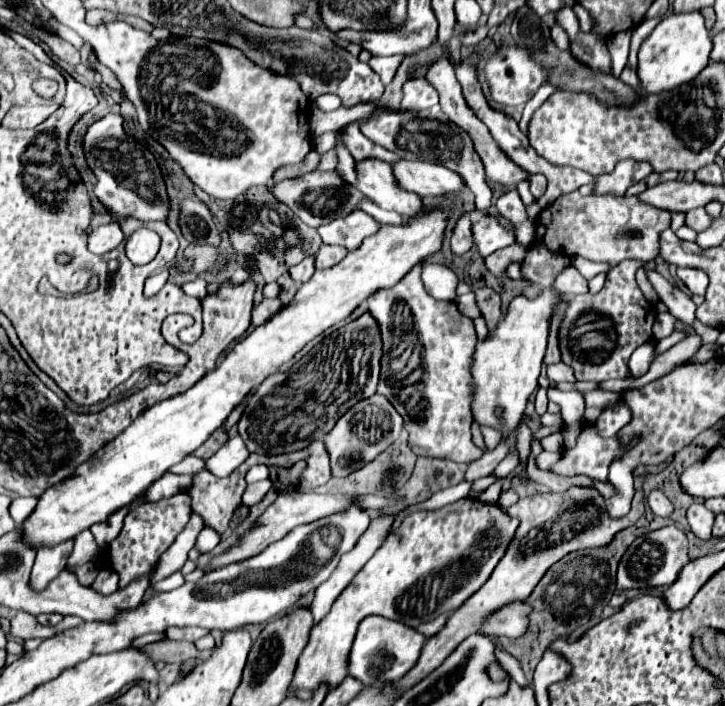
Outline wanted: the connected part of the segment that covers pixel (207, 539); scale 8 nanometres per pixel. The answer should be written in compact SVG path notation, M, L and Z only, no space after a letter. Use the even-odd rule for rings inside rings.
M203 527L203 531L199 533L195 545L201 553L207 553L209 549L215 549L219 545L219 541L221 541L221 535L213 527Z

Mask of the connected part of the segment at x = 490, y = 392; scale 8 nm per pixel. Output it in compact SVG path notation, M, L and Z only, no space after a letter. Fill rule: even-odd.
M553 289L541 291L537 297L527 299L523 295L515 297L509 307L507 315L501 323L489 331L485 341L479 341L473 355L473 417L481 425L495 427L499 431L511 431L519 425L527 399L537 389L537 377L541 373L549 323L553 313L559 309L561 297ZM495 407L503 407L501 419L495 417Z

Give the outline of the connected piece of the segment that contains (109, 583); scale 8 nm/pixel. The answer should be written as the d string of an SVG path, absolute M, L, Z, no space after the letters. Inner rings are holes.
M101 569L91 587L103 595L110 595L118 589L119 576L112 569Z

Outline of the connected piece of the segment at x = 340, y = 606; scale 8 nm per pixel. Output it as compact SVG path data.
M459 499L435 511L417 511L407 515L401 525L387 537L385 545L365 563L343 593L331 605L331 611L311 629L309 643L303 649L291 689L317 689L323 681L339 685L345 673L345 661L361 619L381 615L419 627L443 613L459 609L491 577L493 569L505 555L519 527L519 517L511 517L501 505L479 499Z

